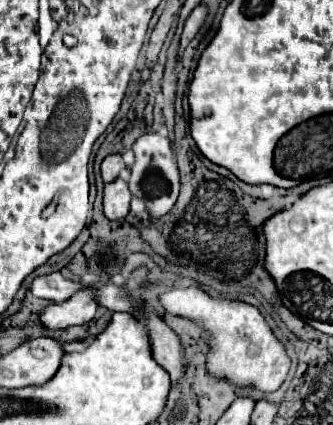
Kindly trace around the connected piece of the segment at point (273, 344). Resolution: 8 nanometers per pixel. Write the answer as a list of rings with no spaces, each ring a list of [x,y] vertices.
[[[199,286],[165,292],[161,294],[161,302],[171,314],[197,320],[211,332],[207,370],[213,376],[229,378],[237,386],[255,386],[263,392],[273,392],[285,382],[291,370],[291,358],[285,346],[273,334],[263,314],[253,304],[231,298],[215,298]]]

